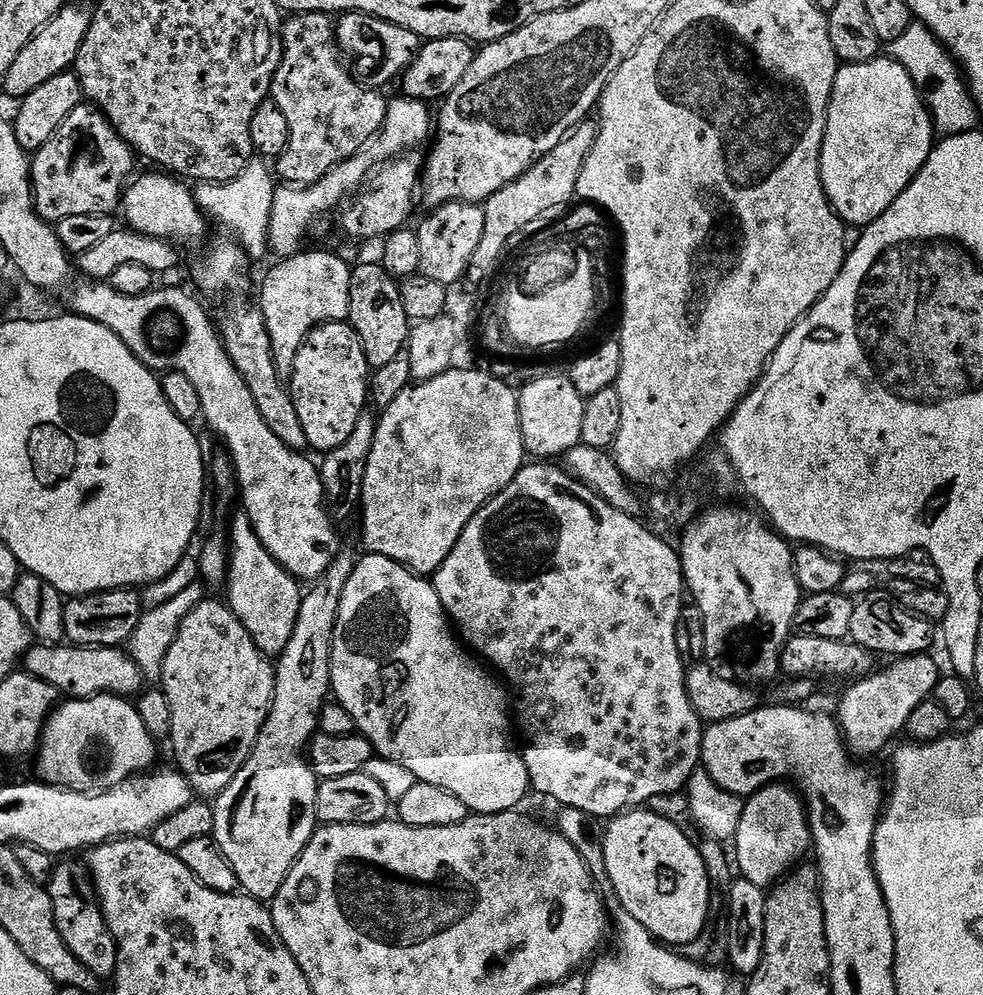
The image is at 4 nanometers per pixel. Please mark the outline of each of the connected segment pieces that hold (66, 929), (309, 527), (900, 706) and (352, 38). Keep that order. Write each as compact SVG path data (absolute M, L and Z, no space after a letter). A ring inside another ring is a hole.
M68 858L57 863L52 869L52 879L46 887L50 894L50 902L54 906L54 922L58 926L58 934L62 934L62 942L70 946L70 954L90 970L90 974L101 978L112 978L116 975L116 963L120 951L116 948L116 939L108 929L104 911L96 898L96 886L88 869L83 863L75 864L75 859Z
M83 282L72 292L71 311L77 316L85 316L118 334L134 355L157 374L181 372L190 378L190 382L198 389L200 411L203 423L208 423L216 431L216 436L224 440L227 455L236 470L236 483L239 495L244 495L243 511L250 518L262 546L270 550L276 559L291 576L301 582L315 582L334 562L342 544L336 537L337 525L324 502L324 487L320 481L319 467L307 460L307 455L290 450L286 442L275 436L274 430L266 426L266 418L258 410L254 402L254 394L250 394L250 386L238 374L234 362L230 362L228 351L224 348L223 339L217 325L212 324L208 312L188 292L180 288L160 288L130 296L118 294L108 282Z
M932 654L902 656L891 661L889 668L873 671L857 679L844 692L840 709L834 712L840 726L840 735L853 757L876 756L892 739L903 733L910 713L929 699L942 675Z
M361 12L343 13L335 21L334 27L336 30L336 43L341 53L346 57L352 75L368 90L380 90L383 89L383 84L388 84L391 80L399 81L403 77L405 70L416 61L416 56L422 47L422 41L414 34L410 34L410 30L402 30L402 26L382 22L382 18L374 18Z

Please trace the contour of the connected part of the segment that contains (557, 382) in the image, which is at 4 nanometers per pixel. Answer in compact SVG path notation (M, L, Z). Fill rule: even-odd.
M567 374L540 376L518 392L520 398L520 425L525 453L540 462L563 457L582 438L582 414L585 397L574 390L574 382Z

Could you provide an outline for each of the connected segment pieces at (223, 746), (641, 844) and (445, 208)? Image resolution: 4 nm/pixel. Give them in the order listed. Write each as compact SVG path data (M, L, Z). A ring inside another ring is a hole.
M205 598L182 622L174 644L166 654L160 680L162 690L170 702L170 745L176 751L175 767L190 782L197 797L221 796L226 786L234 782L238 770L242 770L250 758L268 712L272 709L272 699L276 693L276 669L273 661L261 654L246 626L238 622L223 599Z
M628 810L607 821L604 829L606 850L606 874L617 896L619 907L626 909L648 933L665 946L681 946L694 942L710 922L710 894L712 880L704 865L704 859L693 837L682 834L674 822L647 810Z
M453 202L431 209L427 214L429 216L415 229L422 253L420 275L445 286L459 285L469 275L474 250L478 250L478 242L482 242L482 230L486 230L484 209L480 204Z

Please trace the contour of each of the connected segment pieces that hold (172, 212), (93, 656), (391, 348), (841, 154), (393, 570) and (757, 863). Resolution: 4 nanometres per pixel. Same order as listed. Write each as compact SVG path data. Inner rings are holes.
M137 175L124 189L122 213L128 219L127 227L131 231L141 232L143 236L153 236L159 240L181 242L202 239L210 229L210 224L204 211L196 205L195 191L175 175L159 175Z
M36 642L24 656L22 668L34 678L50 682L50 686L54 686L57 693L77 700L105 694L132 698L146 684L143 673L127 651L120 648L77 648L67 643L54 645Z
M379 262L355 265L352 268L347 323L351 324L362 342L369 369L375 370L387 366L393 358L398 358L405 351L410 321L406 310L403 309L400 287L401 285Z
M877 58L875 60L867 60L861 64L844 64L837 67L832 101L828 107L828 121L826 122L826 130L824 131L824 145L820 151L820 173L822 174L822 182L824 183L824 193L828 196L828 201L832 203L832 208L840 215L845 225L858 224L867 226L874 223L882 214L886 214L886 210L890 210L892 203L907 190L912 179L919 174L922 166L928 160L928 155L931 154L934 147L932 136L934 137L932 116L928 112L926 105L924 105L924 99L920 96L920 91L914 86L910 74L906 74L906 70L898 61Z
M364 554L357 559L354 574L350 574L350 582L346 582L346 590L342 590L342 606L338 606L338 622L334 626L334 638L332 639L334 679L331 691L334 696L336 692L337 702L348 711L349 718L356 723L355 731L370 741L373 753L380 760L398 762L398 766L406 766L406 770L410 770L410 774L414 774L419 783L442 786L442 790L450 790L450 794L462 798L462 802L466 802L469 813L493 816L499 812L510 812L521 807L520 803L523 802L524 795L529 795L530 785L521 749L517 745L516 748L512 745L512 736L508 733L509 693L503 687L501 687L502 689L496 688L497 677L471 655L464 656L463 651L465 652L465 649L462 647L461 641L454 635L453 625L449 621L447 612L444 611L442 602L436 593L435 583L431 579L418 576L409 568L385 556Z
M777 782L767 784L758 789L755 794L744 800L742 822L734 825L734 864L740 867L739 875L745 880L754 882L754 886L765 890L780 883L794 866L799 865L809 855L812 848L812 831L808 825L808 809L804 807L803 799L787 783Z

